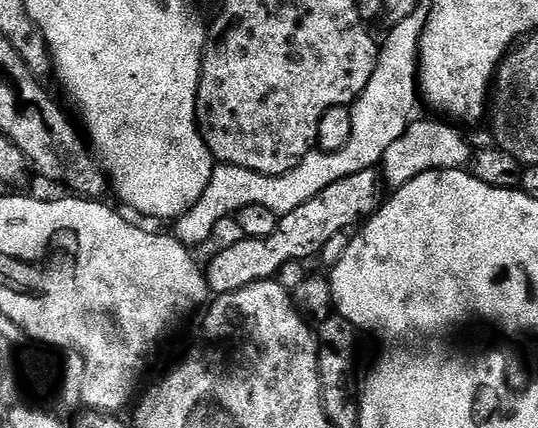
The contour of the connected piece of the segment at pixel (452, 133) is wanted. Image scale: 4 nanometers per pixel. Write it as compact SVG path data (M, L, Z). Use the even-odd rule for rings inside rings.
M434 120L438 122L418 122L411 121L406 130L388 147L388 152L384 152L380 163L381 173L387 183L391 182L391 187L397 188L416 180L416 176L424 176L424 172L429 170L461 170L469 167L472 157L472 145L461 134L455 125L444 120Z

